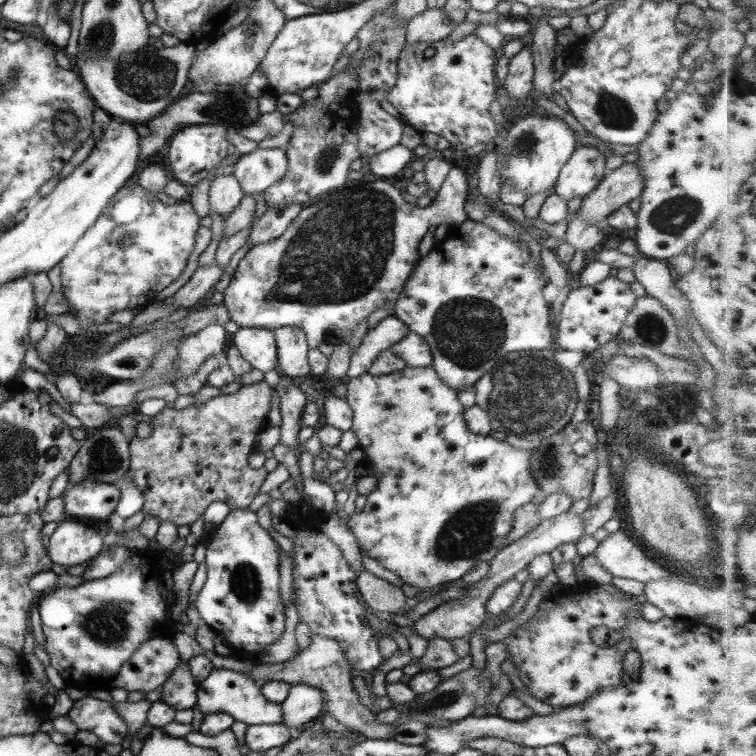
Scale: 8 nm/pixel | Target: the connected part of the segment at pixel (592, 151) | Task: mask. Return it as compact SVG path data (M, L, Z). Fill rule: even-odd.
M578 144L567 163L560 169L553 193L563 200L585 197L604 177L606 158L593 146Z

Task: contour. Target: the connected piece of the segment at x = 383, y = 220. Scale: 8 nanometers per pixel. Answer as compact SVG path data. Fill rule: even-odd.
M452 166L445 176L445 180L441 184L441 188L437 192L436 197L425 208L418 208L418 206L411 205L405 202L397 188L390 186L388 182L377 181L371 182L369 179L360 181L347 180L346 183L324 196L321 196L317 203L301 209L295 220L288 226L281 237L269 240L263 244L256 244L249 247L248 252L244 254L238 262L238 265L231 275L229 285L223 290L223 301L221 304L227 308L230 320L235 322L239 327L257 327L273 330L274 328L281 328L282 326L298 326L306 336L306 343L308 348L317 348L321 342L327 340L329 330L332 328L339 328L341 331L355 330L357 323L371 312L377 309L387 309L392 312L395 308L395 300L399 296L399 292L403 290L404 282L407 280L412 268L417 264L420 259L417 253L417 245L420 240L427 234L427 229L432 225L445 224L448 226L455 226L467 222L465 217L464 204L467 198L467 176L465 176L465 168Z

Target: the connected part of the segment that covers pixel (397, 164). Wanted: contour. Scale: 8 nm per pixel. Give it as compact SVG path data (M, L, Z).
M400 145L388 148L388 150L379 152L369 157L369 170L375 176L381 178L391 178L405 166L409 165L413 154L408 148Z

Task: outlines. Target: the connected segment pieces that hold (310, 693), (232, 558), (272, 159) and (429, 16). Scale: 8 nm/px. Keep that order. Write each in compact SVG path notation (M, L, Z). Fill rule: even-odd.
M293 684L285 700L279 705L282 722L287 728L302 728L311 722L322 718L323 692L307 686L307 684Z
M247 508L230 510L225 518L207 533L203 544L206 548L204 554L206 579L194 602L201 616L201 623L215 634L219 634L234 655L252 661L265 646L275 642L284 631L284 606L278 591L277 548L279 547L269 537L267 531L259 527L255 513L248 511Z
M257 147L249 154L240 155L234 163L232 175L241 186L243 194L263 193L285 175L287 162L280 148Z
M425 9L410 18L406 24L406 44L443 40L452 31L447 13L443 9Z

